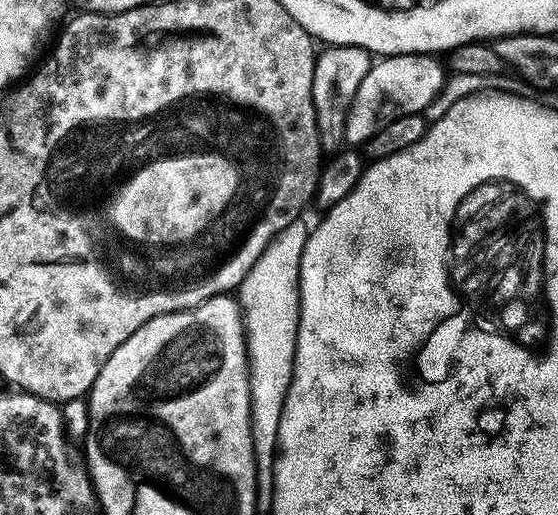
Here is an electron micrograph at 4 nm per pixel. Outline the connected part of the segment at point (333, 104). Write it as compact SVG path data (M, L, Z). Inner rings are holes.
M327 45L318 50L313 71L313 107L317 115L319 143L324 150L344 144L346 115L361 81L373 66L372 54L356 45Z

